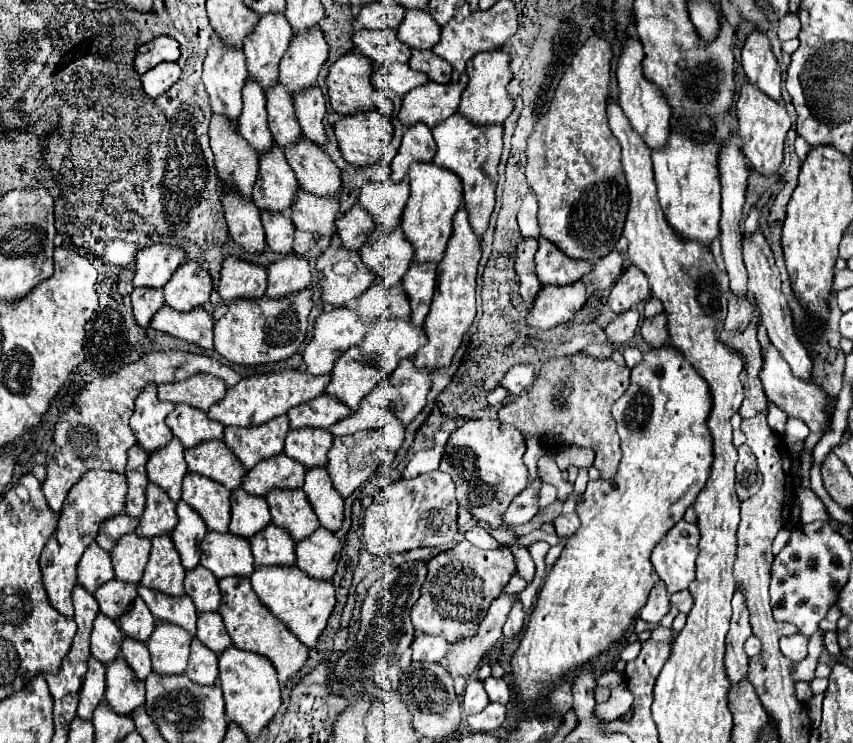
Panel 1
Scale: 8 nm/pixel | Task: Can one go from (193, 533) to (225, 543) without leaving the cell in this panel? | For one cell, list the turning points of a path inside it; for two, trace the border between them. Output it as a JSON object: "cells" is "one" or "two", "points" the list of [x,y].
{"cells":"two","points":[[199,564],[201,555],[200,545],[202,544],[202,541],[204,540],[206,533],[209,532]]}

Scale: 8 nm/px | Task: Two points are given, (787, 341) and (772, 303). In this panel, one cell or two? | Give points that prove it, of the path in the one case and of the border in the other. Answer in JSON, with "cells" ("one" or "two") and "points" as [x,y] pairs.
{"cells":"one","points":[[778,322]]}

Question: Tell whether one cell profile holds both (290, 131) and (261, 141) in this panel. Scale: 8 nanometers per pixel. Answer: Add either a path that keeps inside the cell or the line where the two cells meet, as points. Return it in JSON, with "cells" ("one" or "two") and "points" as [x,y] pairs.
{"cells":"two","points":[[266,91],[265,94],[267,99],[267,122],[273,137],[273,142]]}

